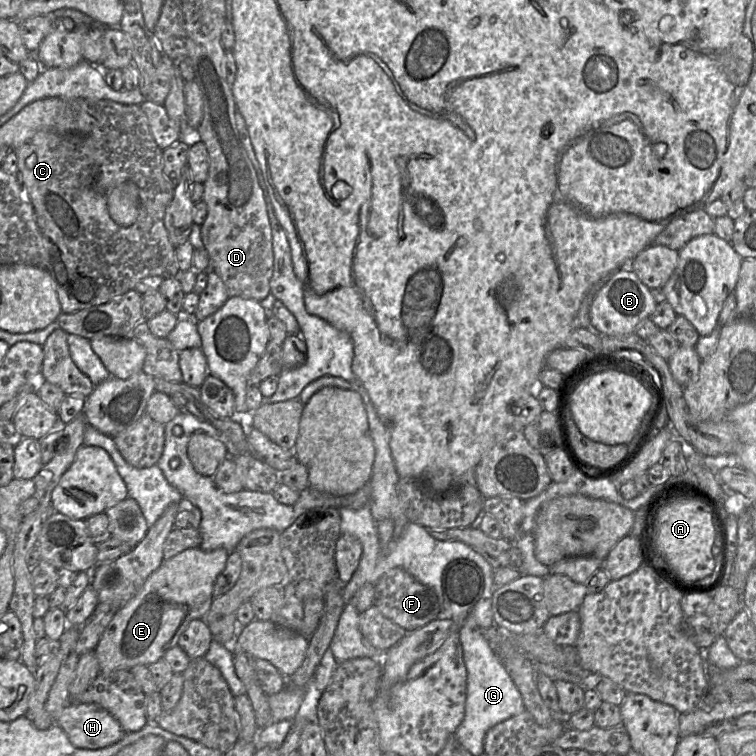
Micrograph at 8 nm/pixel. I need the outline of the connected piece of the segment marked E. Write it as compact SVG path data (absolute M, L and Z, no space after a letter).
M196 547L164 561L106 627L94 650L100 672L130 670L136 665L148 666L178 645L191 621L206 619L214 600L215 580L224 570L229 553L224 548L205 551Z

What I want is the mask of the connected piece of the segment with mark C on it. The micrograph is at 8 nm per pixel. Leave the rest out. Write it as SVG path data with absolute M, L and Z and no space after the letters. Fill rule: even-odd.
M74 98L65 100L67 100L67 103L79 121L79 134L59 135L48 131L37 132L31 139L15 150L18 158L18 172L15 175L30 199L34 208L38 228L48 244L49 263L47 265L47 271L50 273L55 283L55 291L61 305L62 313L74 313L93 306L105 304L113 298L134 289L135 285L146 277L160 276L167 279L175 277L180 269L176 259L175 247L170 242L168 231L164 225L166 209L174 196L174 187L171 183L166 181L165 176L163 175L163 150L155 142L150 131L147 116L142 111L140 105L125 105L107 99L95 100ZM126 181L133 182L138 188L139 213L136 221L131 226L123 227L118 225L110 217L107 206L107 197L114 188Z

